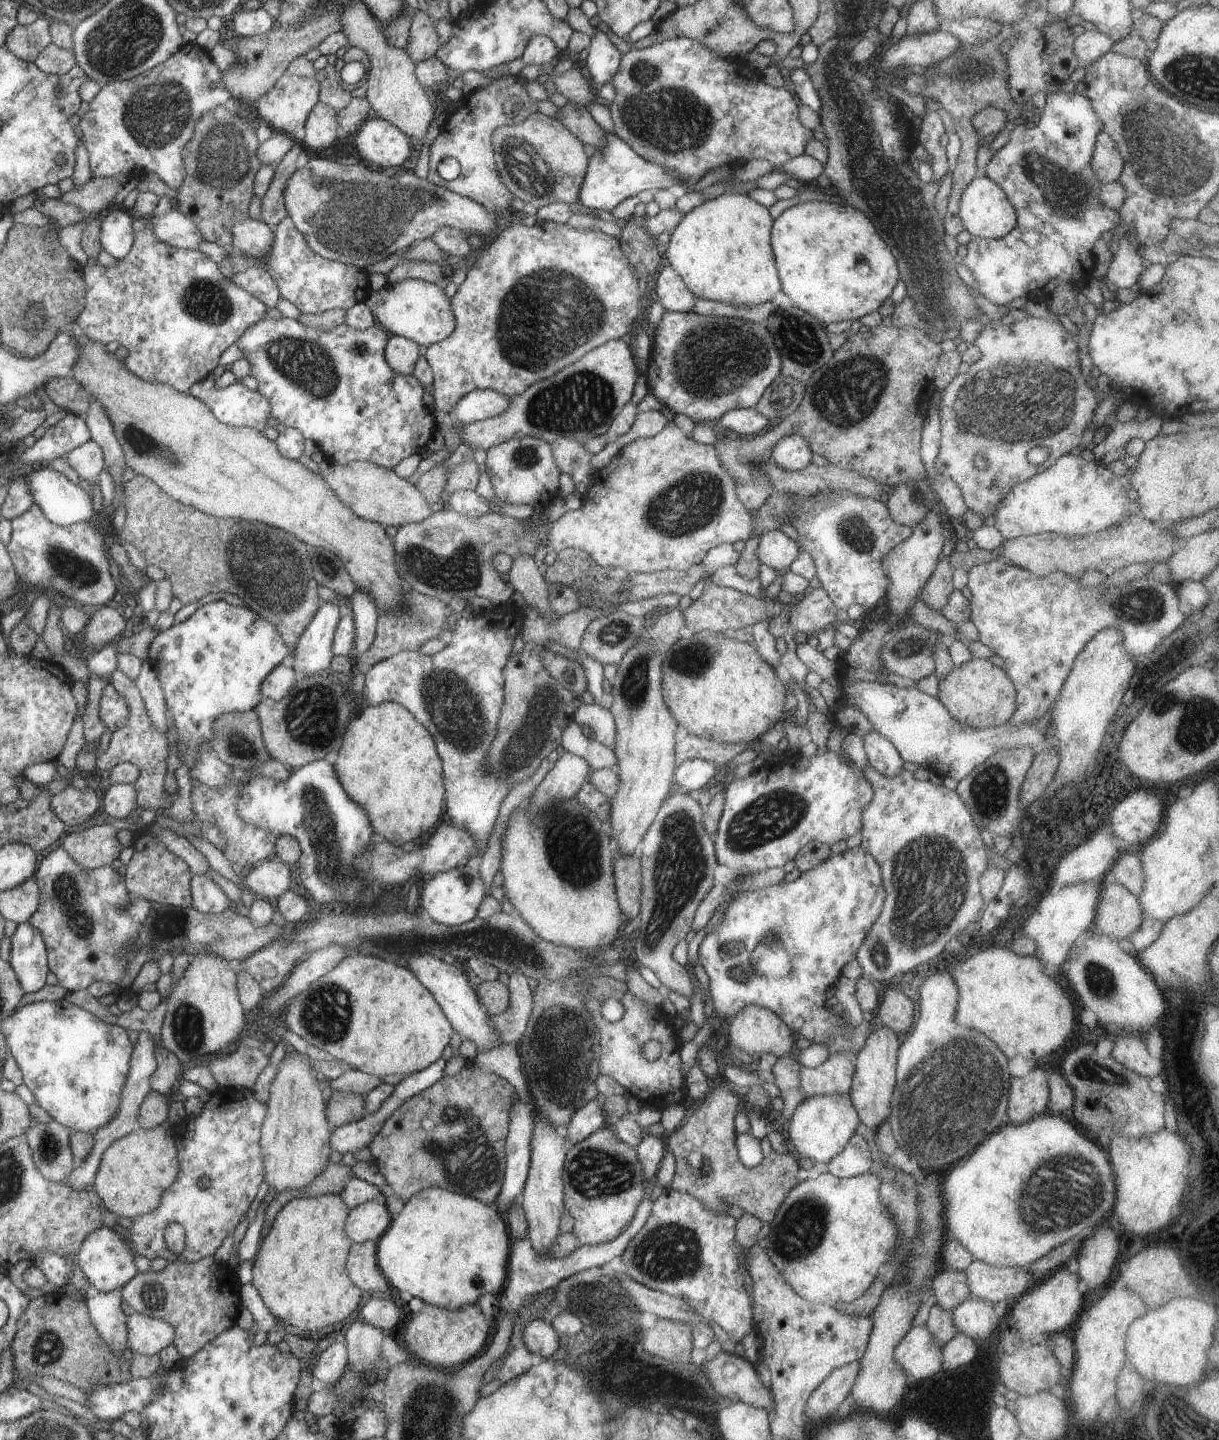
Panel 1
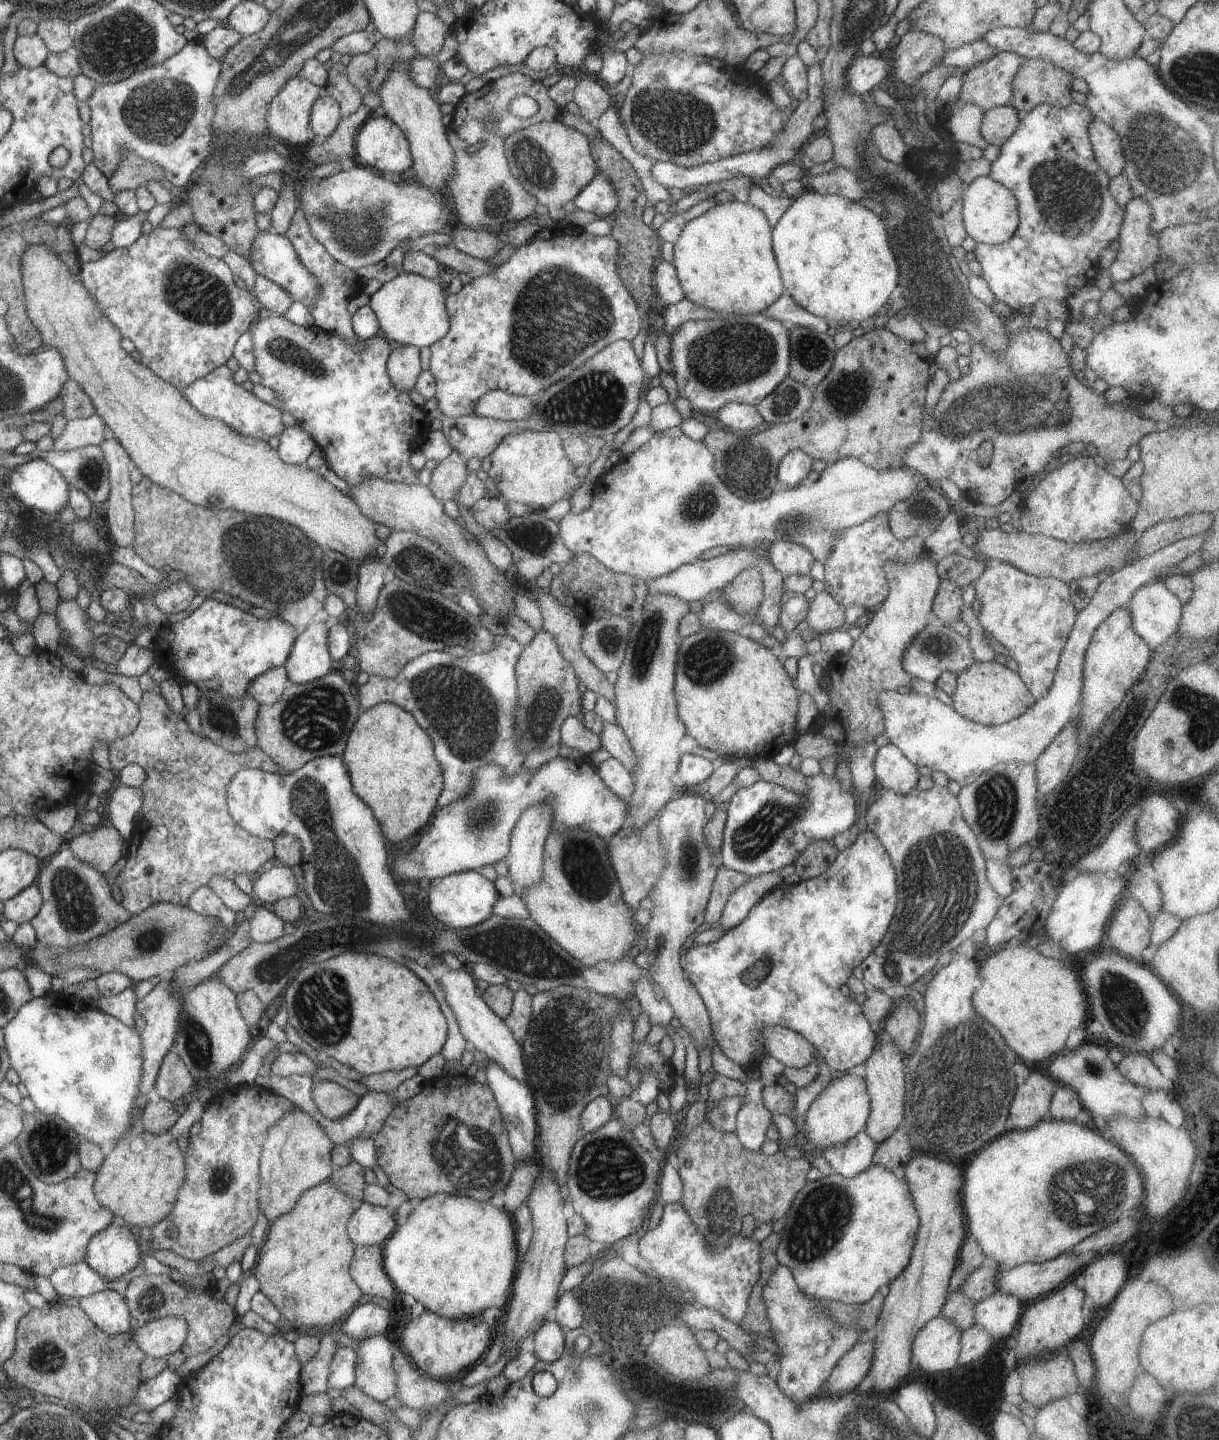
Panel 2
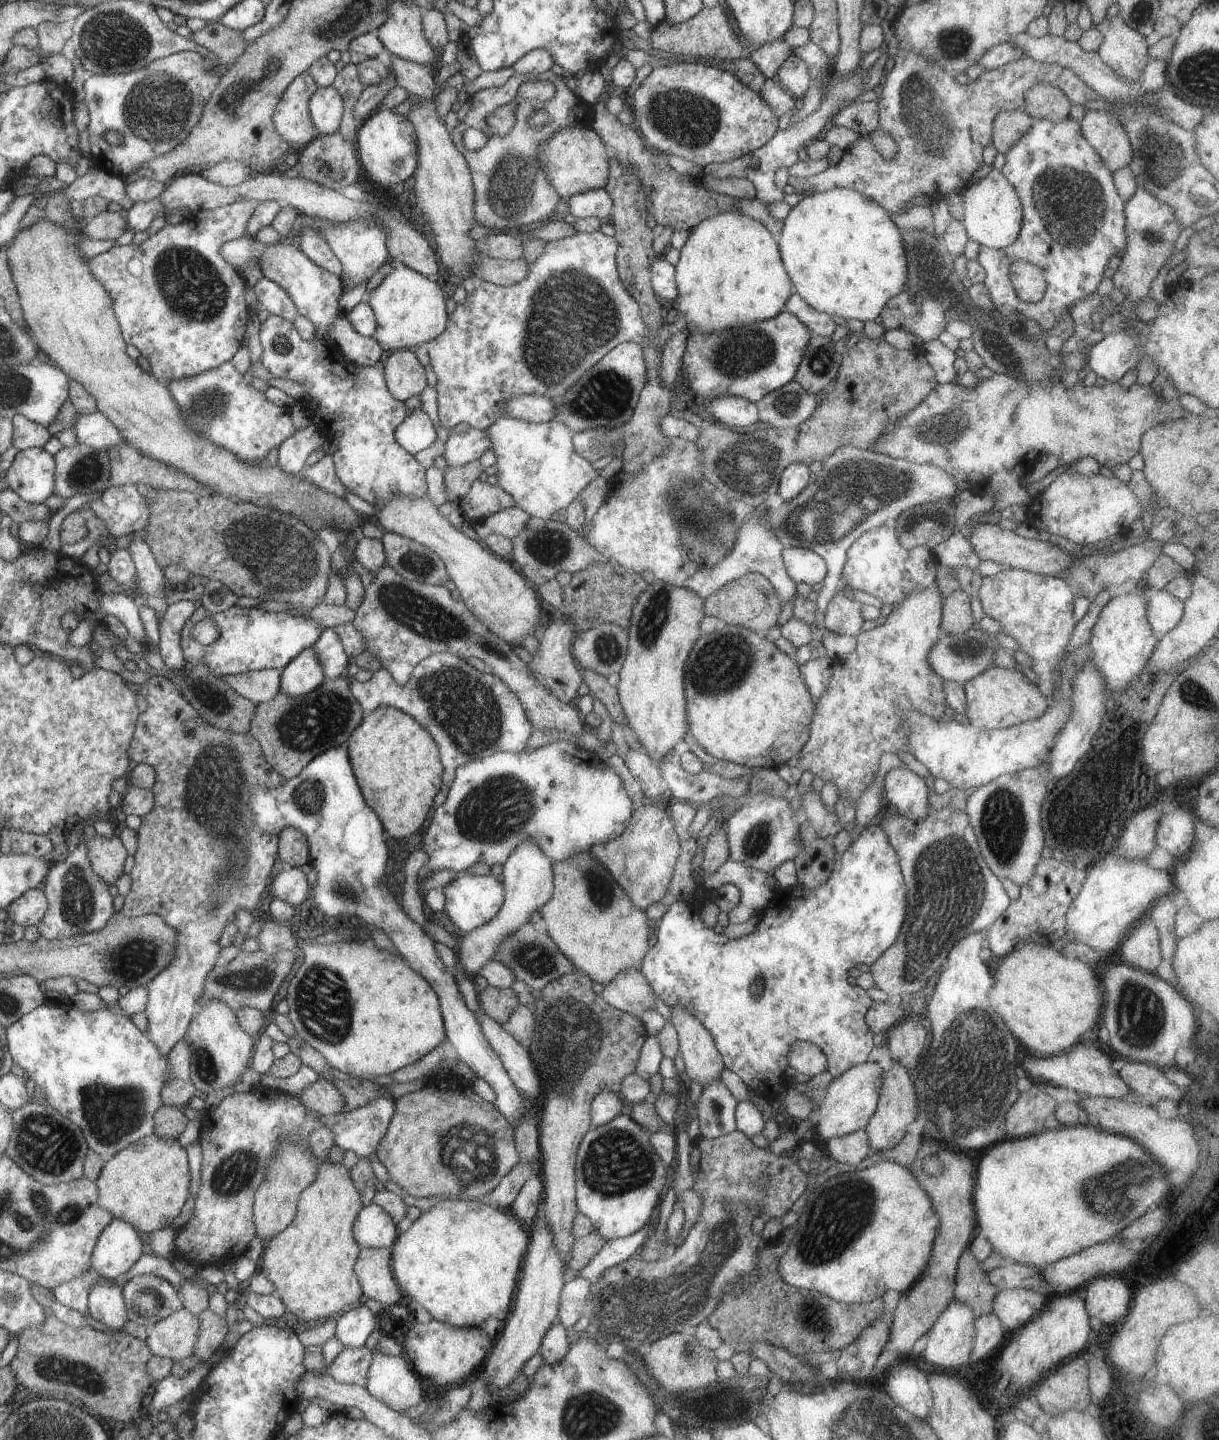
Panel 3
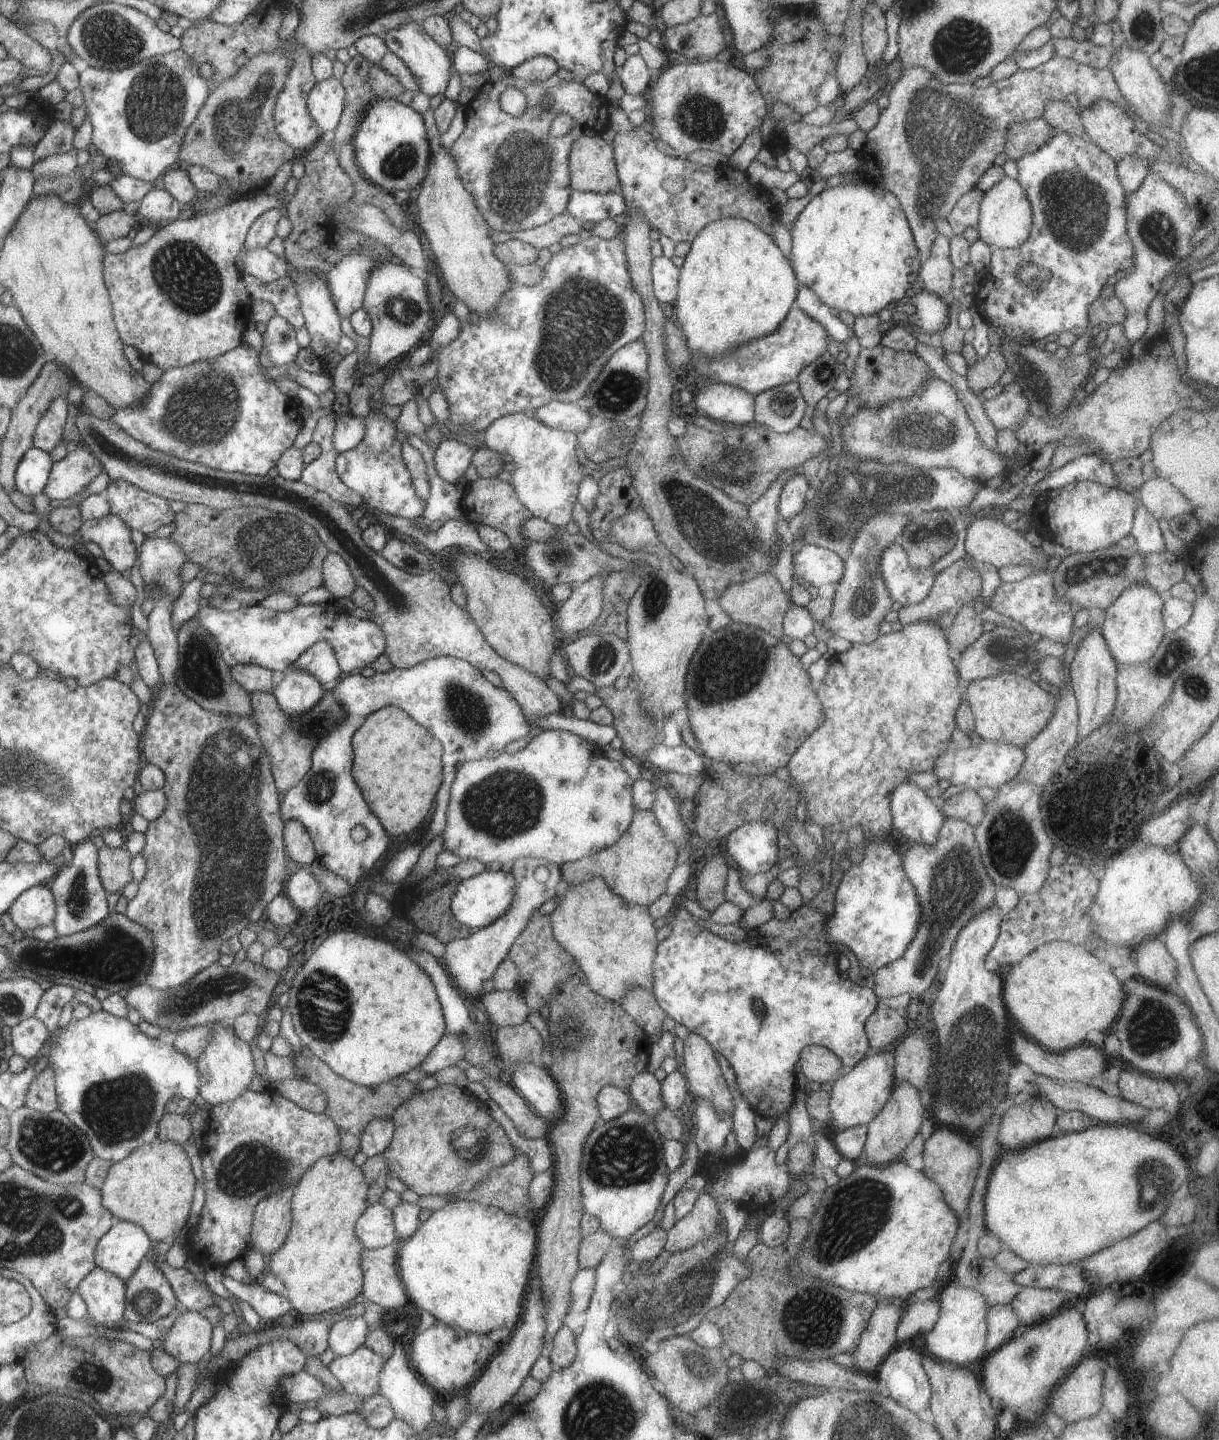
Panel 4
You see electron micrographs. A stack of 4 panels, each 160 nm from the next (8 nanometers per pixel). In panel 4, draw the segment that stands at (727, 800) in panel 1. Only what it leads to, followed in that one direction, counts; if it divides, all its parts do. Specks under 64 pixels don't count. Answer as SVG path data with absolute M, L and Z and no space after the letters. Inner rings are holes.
M764 820L745 823L733 831L722 843L723 852L729 854L738 864L738 868L752 874L761 874L772 868L778 859L778 828L772 822Z

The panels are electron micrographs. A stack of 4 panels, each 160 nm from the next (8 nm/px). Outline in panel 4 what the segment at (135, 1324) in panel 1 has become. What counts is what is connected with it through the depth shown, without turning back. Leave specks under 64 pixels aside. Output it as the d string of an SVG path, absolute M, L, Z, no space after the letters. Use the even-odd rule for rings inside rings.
M184 1309L158 1344L180 1364L197 1364L210 1354L212 1326L202 1313Z

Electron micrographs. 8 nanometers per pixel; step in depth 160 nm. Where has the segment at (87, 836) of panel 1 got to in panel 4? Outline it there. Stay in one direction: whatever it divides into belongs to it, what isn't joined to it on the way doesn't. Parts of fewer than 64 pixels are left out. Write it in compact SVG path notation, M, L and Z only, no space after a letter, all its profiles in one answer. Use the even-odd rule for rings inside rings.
M102 846L99 849L99 876L108 895L123 892L126 884L133 882L130 872L130 852L123 847Z

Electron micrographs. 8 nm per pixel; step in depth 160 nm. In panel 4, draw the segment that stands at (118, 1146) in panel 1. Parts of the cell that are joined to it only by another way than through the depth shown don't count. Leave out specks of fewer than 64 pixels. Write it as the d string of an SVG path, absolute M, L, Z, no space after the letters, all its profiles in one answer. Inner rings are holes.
M166 1112L159 1123L159 1137L155 1142L140 1146L124 1161L112 1163L100 1188L103 1206L119 1221L140 1226L152 1241L166 1242L168 1236L178 1236L188 1222L196 1180L182 1144L192 1140L192 1131L189 1115Z

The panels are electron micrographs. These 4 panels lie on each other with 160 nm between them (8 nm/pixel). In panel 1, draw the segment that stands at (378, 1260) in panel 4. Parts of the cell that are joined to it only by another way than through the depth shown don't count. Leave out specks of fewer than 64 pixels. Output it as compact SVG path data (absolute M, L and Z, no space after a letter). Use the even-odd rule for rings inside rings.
M378 1242L353 1243L346 1262L348 1277L361 1290L386 1292L388 1282L378 1264Z

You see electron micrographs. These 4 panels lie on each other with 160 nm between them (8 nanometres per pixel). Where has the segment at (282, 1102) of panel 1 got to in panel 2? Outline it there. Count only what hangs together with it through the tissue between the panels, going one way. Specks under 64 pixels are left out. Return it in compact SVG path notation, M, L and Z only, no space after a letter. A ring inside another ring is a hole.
M296 1106L268 1130L261 1166L263 1185L260 1188L260 1211L266 1214L270 1223L291 1213L304 1193L331 1177L334 1173L331 1153L332 1139L323 1124Z

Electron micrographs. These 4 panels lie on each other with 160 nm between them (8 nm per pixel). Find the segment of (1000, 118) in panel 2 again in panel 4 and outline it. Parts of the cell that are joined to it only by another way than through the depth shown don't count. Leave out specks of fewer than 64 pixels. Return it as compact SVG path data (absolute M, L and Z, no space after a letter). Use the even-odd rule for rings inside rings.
M1042 117L1012 124L1004 134L1004 153L1009 159L1018 161L1024 154L1032 154L1044 146L1044 142L1048 142L1054 132L1056 131Z

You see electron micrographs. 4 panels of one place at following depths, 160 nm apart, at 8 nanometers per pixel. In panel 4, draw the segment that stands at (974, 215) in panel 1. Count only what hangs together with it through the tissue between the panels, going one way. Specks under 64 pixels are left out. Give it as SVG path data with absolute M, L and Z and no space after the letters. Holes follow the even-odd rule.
M1004 176L998 184L994 184L990 190L984 192L980 203L980 216L975 229L979 239L991 248L1012 249L1022 246L1028 240L1032 227L1032 206L1028 202L1028 196L1017 179Z

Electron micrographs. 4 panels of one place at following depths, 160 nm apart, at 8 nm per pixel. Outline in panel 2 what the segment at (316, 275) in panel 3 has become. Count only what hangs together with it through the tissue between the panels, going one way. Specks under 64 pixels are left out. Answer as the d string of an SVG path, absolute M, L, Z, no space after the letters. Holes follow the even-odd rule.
M259 231L258 236L252 242L249 262L257 275L278 283L293 300L303 303L306 307L318 298L318 292L320 292L318 290L318 286L320 286L318 280L306 270L306 266L298 258L294 246L284 235L278 235L270 231Z

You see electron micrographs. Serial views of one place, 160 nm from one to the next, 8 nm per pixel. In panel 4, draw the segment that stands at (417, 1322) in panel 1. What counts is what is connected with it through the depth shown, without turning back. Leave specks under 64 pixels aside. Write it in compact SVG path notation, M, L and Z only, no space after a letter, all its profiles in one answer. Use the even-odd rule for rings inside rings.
M439 1321L430 1328L426 1328L424 1332L414 1334L410 1340L412 1340L412 1346L410 1342L406 1346L410 1355L410 1359L408 1357L410 1369L414 1370L419 1377L423 1377L426 1386L434 1388L438 1393L462 1390L473 1384L476 1374L489 1364L490 1356L494 1356L499 1349L499 1346L486 1336L456 1329Z

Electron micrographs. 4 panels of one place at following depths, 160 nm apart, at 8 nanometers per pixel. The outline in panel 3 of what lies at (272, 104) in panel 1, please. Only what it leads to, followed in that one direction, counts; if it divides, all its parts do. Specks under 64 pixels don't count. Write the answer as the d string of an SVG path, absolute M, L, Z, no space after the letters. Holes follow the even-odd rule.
M306 71L288 86L278 108L274 110L274 124L279 134L298 148L306 147L320 136L310 112L311 98L318 90L318 84Z

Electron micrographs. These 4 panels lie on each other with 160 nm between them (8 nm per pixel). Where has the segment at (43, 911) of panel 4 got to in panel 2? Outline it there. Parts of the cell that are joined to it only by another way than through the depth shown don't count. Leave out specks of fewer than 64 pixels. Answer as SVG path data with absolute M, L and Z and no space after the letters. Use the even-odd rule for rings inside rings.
M36 883L30 884L28 888L16 894L14 898L4 902L4 913L6 920L16 922L18 925L30 923L30 920L38 914L43 900Z

